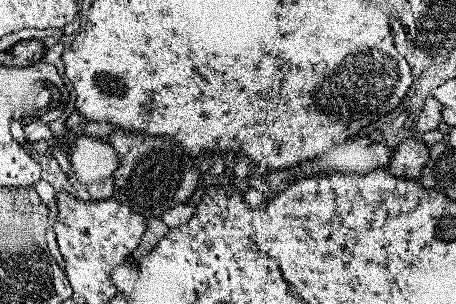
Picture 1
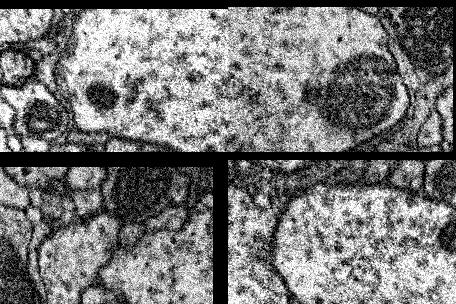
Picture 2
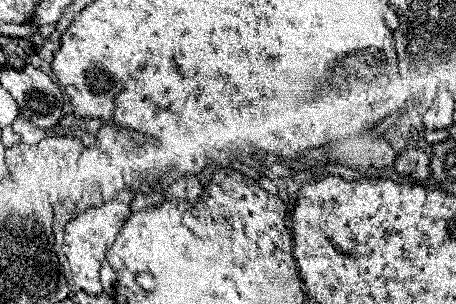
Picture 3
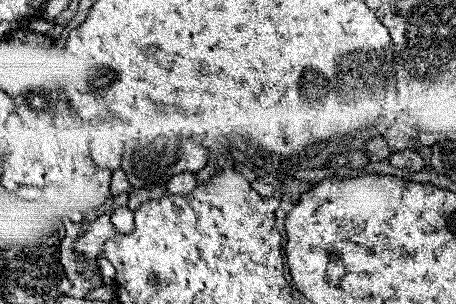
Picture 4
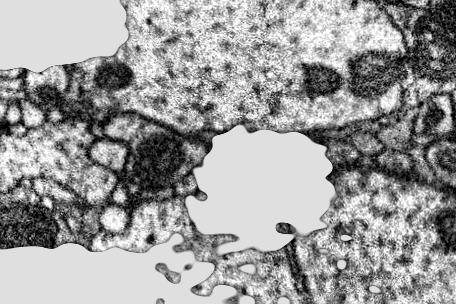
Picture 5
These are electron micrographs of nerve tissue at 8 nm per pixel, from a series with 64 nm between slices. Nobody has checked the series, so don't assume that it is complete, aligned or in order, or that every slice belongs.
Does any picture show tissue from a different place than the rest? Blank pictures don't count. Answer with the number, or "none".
none

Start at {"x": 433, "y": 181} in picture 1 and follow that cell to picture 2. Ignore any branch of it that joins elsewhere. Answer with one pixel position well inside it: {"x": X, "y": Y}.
{"x": 447, "y": 179}

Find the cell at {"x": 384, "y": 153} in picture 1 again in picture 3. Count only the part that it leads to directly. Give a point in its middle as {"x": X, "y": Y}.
{"x": 383, "y": 156}

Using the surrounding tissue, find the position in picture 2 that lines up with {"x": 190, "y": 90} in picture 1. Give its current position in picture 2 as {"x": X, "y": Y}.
{"x": 185, "y": 101}

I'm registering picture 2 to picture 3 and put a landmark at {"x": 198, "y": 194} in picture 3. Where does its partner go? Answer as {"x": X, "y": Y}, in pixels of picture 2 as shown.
{"x": 182, "y": 218}

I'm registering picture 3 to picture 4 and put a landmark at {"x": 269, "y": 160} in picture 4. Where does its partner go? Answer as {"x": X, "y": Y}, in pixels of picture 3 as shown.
{"x": 265, "y": 155}

